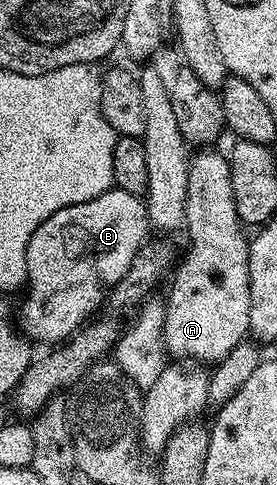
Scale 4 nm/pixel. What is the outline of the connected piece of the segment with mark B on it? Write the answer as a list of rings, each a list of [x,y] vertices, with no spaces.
[[[115,188],[102,192],[102,196],[94,196],[94,200],[62,208],[54,212],[54,216],[42,220],[34,236],[30,236],[24,257],[28,295],[24,298],[24,307],[18,310],[19,329],[36,344],[60,344],[71,338],[93,317],[91,314],[99,306],[107,303],[108,293],[114,284],[118,284],[118,280],[122,280],[122,276],[126,276],[130,260],[138,256],[149,234],[148,208],[144,205],[143,197]]]

